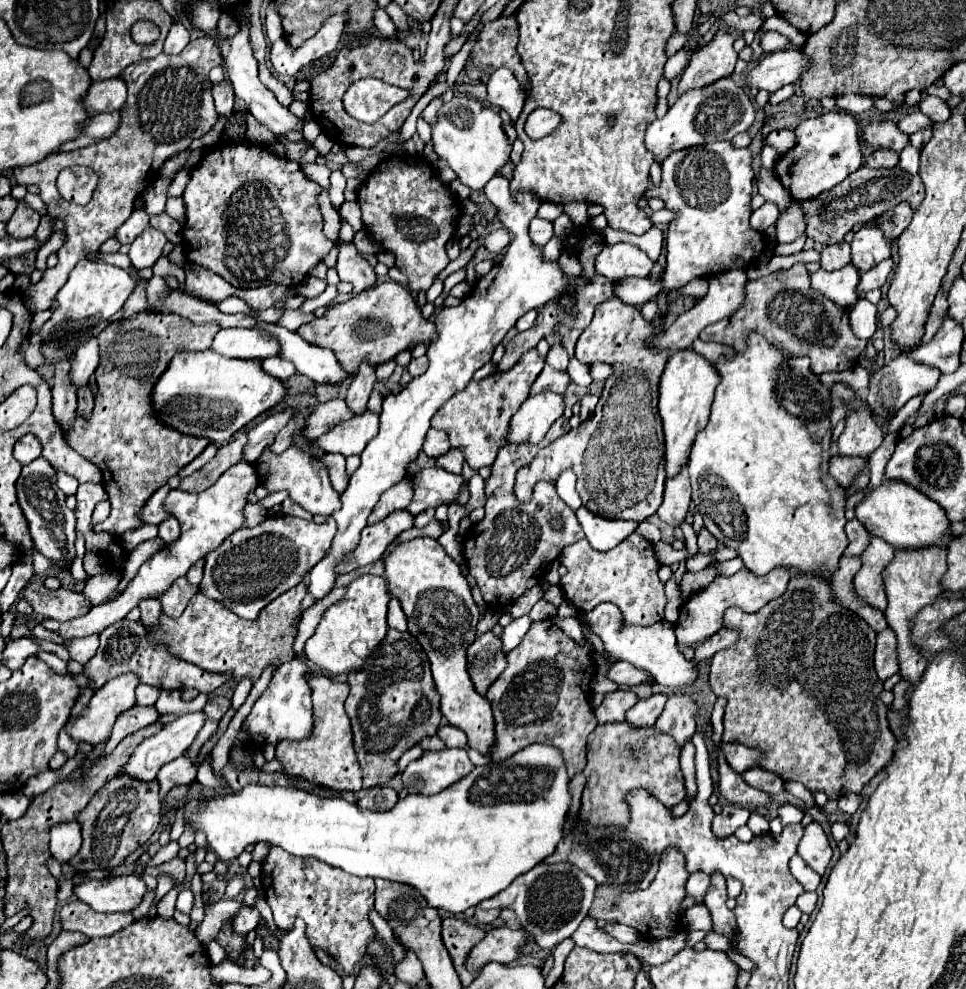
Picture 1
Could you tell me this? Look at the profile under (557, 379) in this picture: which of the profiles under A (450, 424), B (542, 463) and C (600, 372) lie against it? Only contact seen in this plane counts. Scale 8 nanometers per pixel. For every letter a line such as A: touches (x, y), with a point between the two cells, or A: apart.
A: touches (535, 379)
B: apart
C: apart

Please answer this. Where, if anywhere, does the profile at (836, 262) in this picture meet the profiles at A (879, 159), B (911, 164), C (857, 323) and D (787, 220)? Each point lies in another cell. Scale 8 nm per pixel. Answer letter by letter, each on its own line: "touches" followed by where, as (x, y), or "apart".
A: apart
B: apart
C: apart
D: apart

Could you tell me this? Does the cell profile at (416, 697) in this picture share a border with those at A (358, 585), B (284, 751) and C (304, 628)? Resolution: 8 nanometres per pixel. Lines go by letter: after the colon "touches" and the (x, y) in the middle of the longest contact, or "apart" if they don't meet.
A: touches (370, 653)
B: touches (353, 735)
C: apart

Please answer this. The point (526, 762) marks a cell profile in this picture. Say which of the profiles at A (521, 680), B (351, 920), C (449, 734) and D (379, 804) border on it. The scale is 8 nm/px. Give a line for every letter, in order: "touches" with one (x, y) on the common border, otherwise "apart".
A: touches (541, 743)
B: touches (321, 861)
C: apart
D: touches (376, 810)

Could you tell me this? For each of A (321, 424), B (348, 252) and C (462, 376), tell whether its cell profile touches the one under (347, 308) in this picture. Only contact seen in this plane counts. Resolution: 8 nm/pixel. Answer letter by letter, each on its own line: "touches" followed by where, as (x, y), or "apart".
A: apart
B: touches (364, 289)
C: touches (437, 334)

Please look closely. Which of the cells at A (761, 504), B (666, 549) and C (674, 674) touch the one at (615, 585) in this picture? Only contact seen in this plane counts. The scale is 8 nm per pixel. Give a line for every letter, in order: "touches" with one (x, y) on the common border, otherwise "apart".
A: apart
B: touches (655, 556)
C: touches (622, 614)

